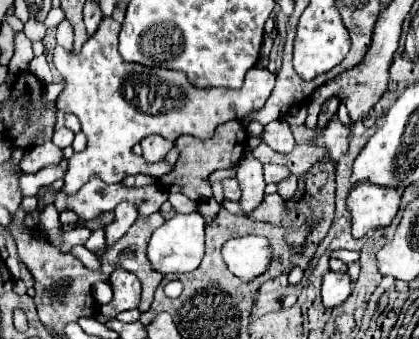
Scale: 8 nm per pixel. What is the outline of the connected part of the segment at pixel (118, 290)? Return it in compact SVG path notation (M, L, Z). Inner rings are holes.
M115 268L109 276L109 282L113 288L113 300L99 308L99 312L95 316L99 322L113 320L119 312L137 308L139 300L141 300L141 284L135 274L131 274L123 268Z

